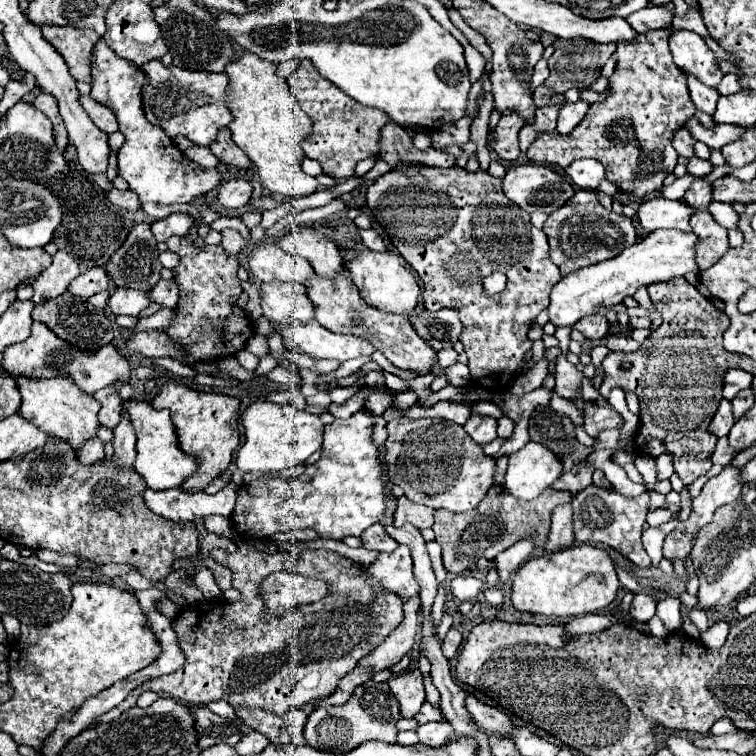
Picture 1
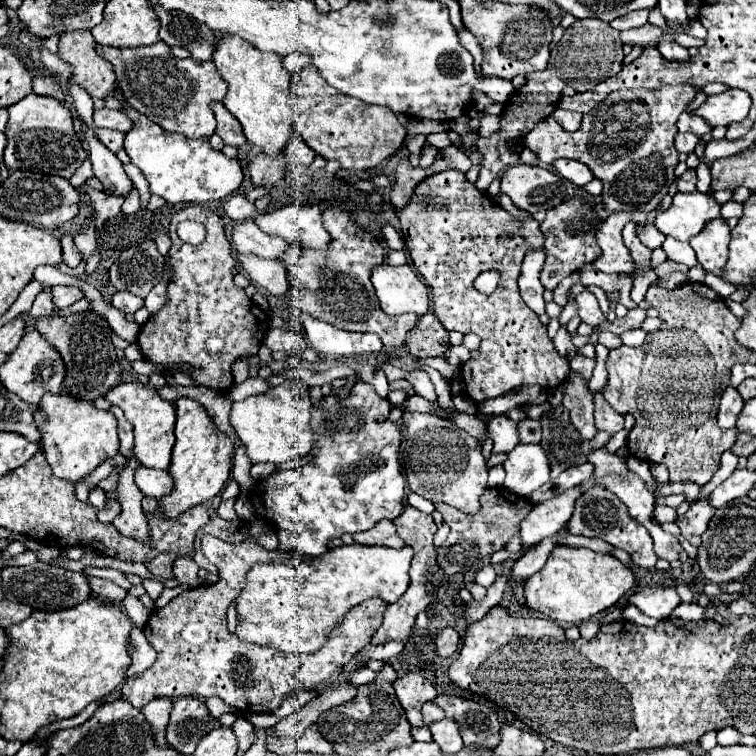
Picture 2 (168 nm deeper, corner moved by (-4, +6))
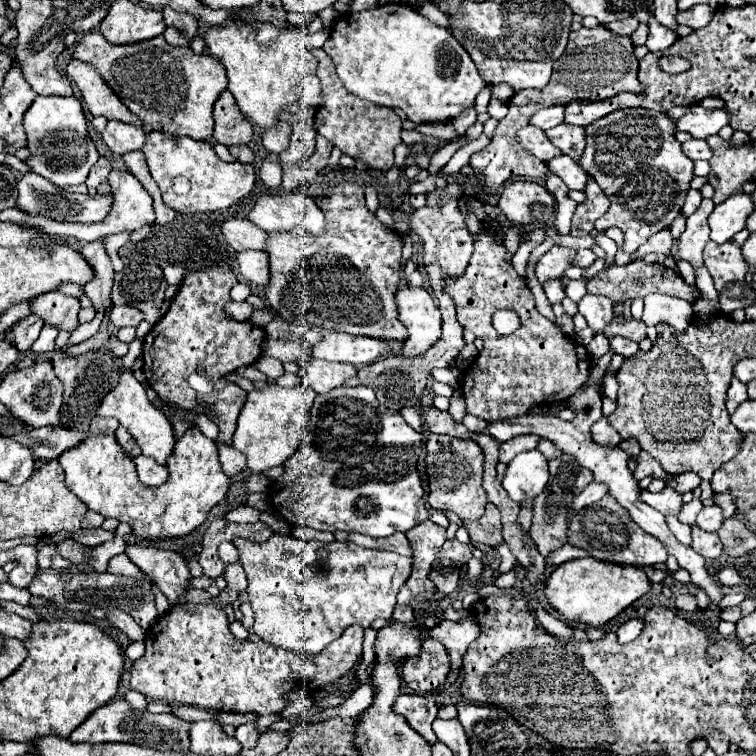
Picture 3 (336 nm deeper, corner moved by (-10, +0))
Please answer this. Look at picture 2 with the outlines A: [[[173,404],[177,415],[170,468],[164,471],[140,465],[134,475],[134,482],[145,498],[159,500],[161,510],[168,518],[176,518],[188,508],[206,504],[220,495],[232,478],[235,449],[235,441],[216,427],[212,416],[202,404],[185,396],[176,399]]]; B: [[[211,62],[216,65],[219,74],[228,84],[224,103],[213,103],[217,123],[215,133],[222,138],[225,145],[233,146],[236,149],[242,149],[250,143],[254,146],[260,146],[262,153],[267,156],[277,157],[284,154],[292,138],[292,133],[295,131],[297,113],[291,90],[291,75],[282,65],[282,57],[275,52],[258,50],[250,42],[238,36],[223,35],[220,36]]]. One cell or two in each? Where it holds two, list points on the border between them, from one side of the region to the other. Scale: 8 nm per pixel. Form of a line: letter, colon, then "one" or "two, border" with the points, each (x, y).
A: two, border (167, 470), (172, 479), (172, 490), (159, 500)
B: two, border (223, 103), (225, 108), (239, 123), (247, 143)

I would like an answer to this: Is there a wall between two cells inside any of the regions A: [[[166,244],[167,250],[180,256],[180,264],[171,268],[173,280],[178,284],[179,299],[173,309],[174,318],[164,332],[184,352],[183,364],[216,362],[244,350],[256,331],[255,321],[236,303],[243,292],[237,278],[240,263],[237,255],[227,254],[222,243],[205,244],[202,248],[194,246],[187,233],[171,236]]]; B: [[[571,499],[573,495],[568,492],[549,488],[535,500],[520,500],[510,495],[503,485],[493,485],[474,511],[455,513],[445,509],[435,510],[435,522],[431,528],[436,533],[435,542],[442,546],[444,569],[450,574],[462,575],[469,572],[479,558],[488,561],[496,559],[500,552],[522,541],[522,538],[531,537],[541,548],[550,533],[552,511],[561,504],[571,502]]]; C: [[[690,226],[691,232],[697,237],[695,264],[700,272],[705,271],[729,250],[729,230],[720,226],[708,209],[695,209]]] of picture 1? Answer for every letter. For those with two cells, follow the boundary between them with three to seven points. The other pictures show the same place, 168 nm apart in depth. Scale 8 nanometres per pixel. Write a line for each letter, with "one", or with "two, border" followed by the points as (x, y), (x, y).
A: one
B: one
C: one

